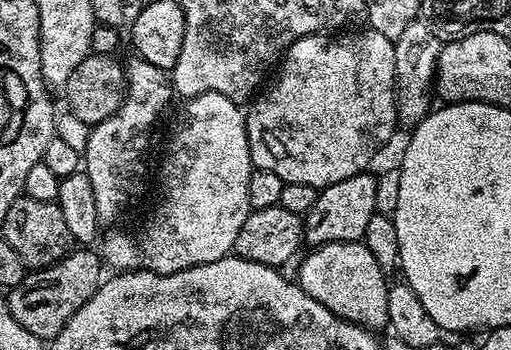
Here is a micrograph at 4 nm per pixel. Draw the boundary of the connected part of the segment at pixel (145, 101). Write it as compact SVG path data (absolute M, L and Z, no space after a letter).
M136 56L124 63L125 102L107 120L92 127L89 132L87 148L83 151L83 172L91 180L95 191L95 204L99 208L102 223L113 224L121 206L129 202L137 181L141 178L141 169L145 166L145 149L149 146L149 133L153 125L161 118L161 113L175 98L171 78L166 71L147 64L147 60Z

